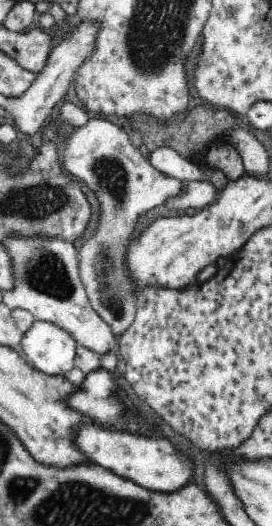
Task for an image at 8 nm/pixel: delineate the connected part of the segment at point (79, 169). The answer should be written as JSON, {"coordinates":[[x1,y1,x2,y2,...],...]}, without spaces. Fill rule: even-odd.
{"coordinates":[[91,118,85,127,73,131,71,142,65,146,65,167,95,191,102,206,102,219,93,239,87,239,79,252,80,276,93,308,120,335,129,329,136,316,137,299,129,297,129,282,123,270,123,255,134,224,149,209,187,194,188,182,152,167,131,144,123,127,101,118]]}

